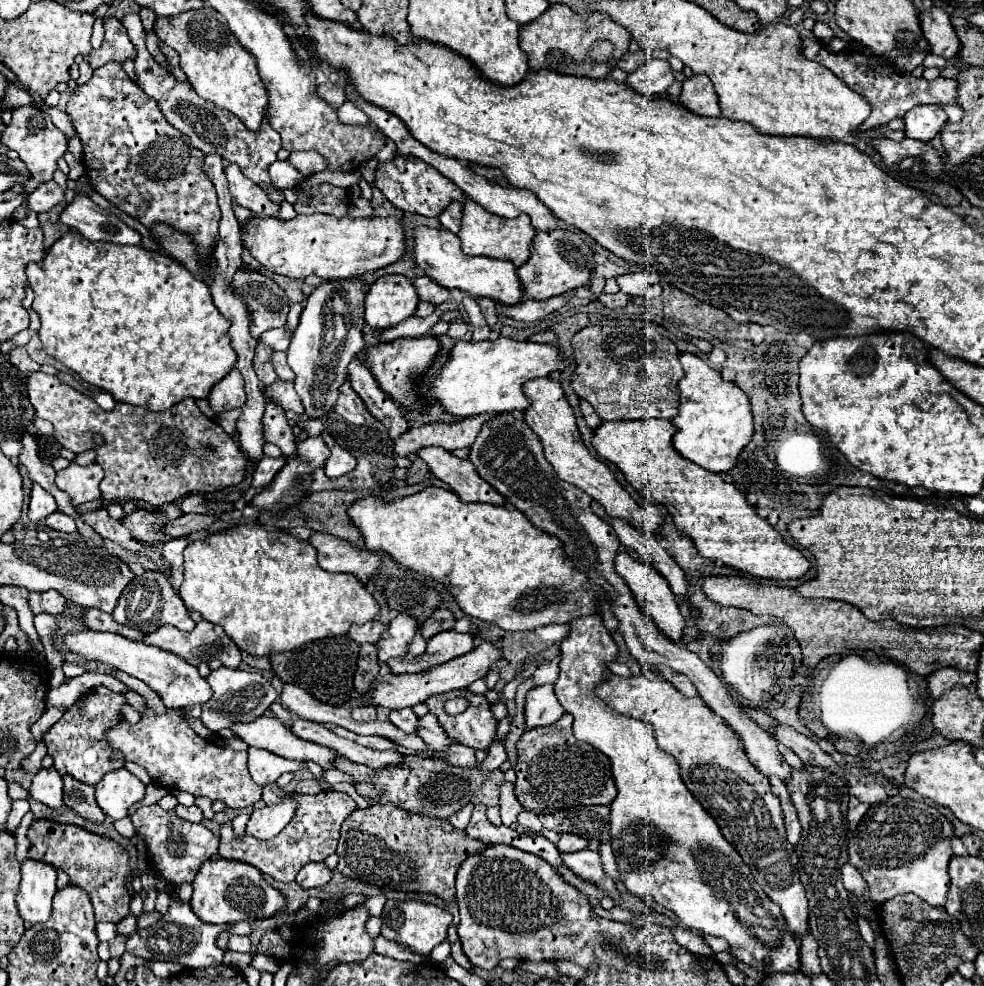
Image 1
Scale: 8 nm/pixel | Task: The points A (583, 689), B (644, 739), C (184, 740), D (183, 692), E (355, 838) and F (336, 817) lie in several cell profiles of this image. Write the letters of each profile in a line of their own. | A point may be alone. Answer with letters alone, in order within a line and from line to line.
A B
C
D
E
F

